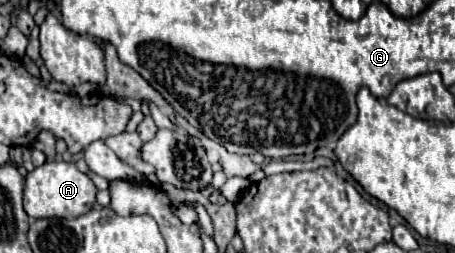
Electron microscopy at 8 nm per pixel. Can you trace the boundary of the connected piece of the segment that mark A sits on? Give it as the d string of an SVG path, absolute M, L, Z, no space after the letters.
M52 161L28 173L26 187L24 187L24 209L34 219L50 219L50 217L74 219L92 209L96 201L96 193L98 189L92 183L92 179L86 173L82 173L74 163Z

